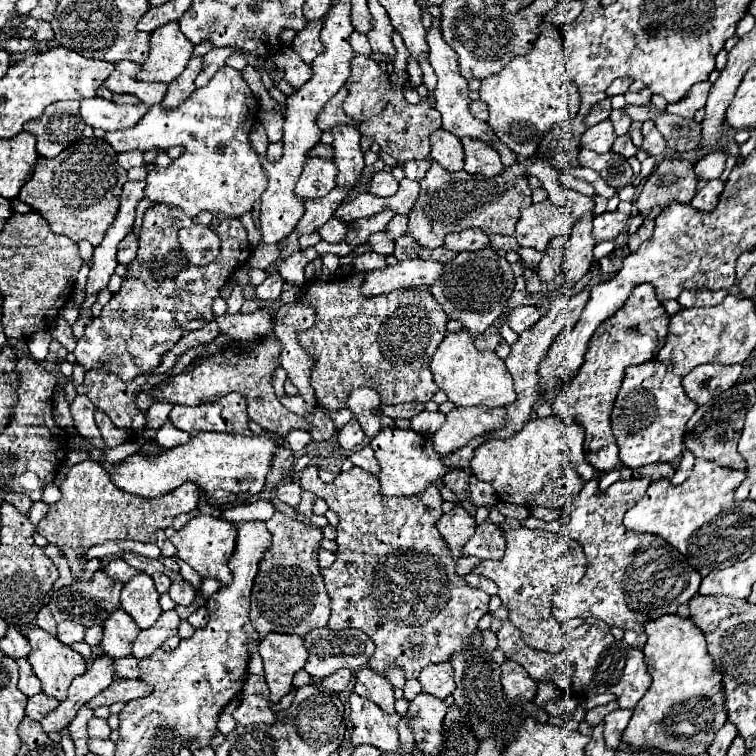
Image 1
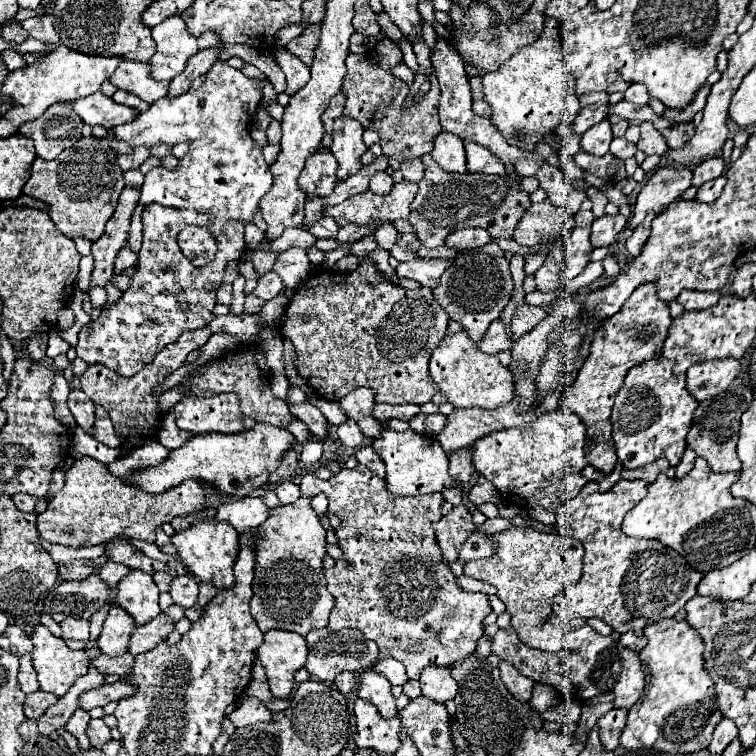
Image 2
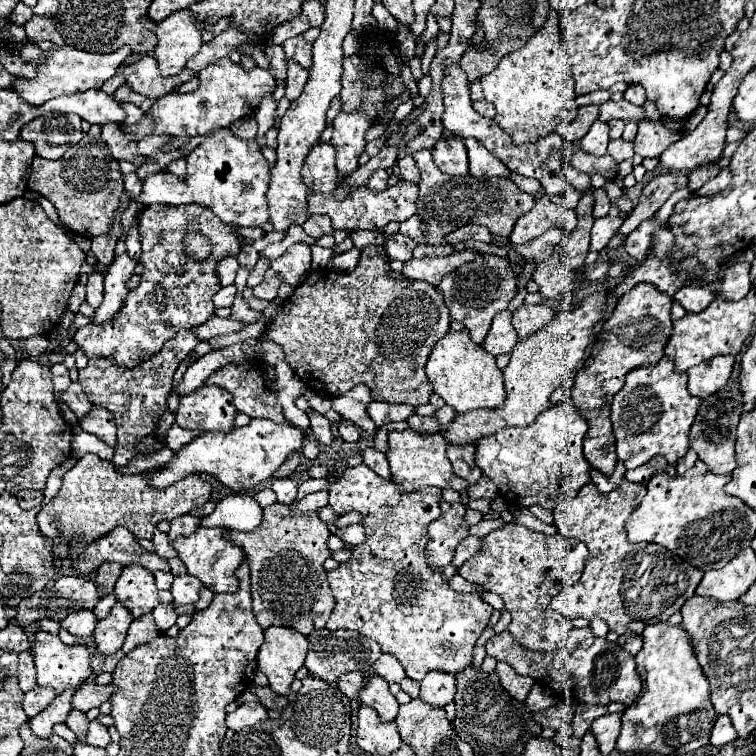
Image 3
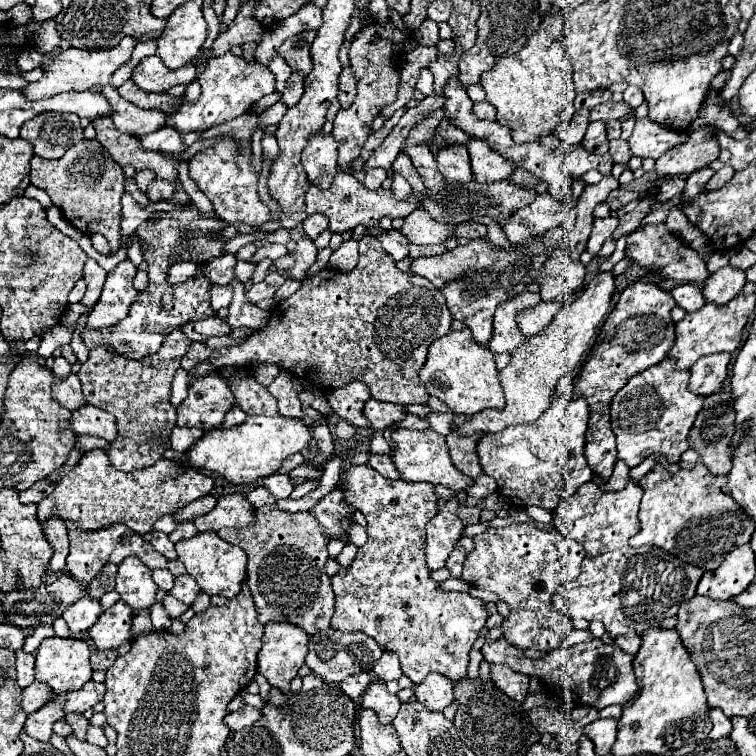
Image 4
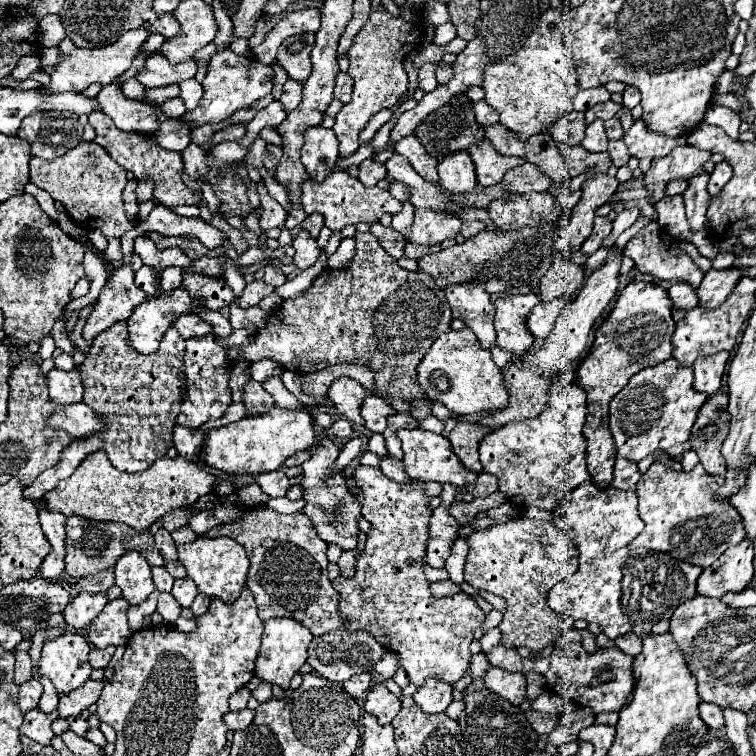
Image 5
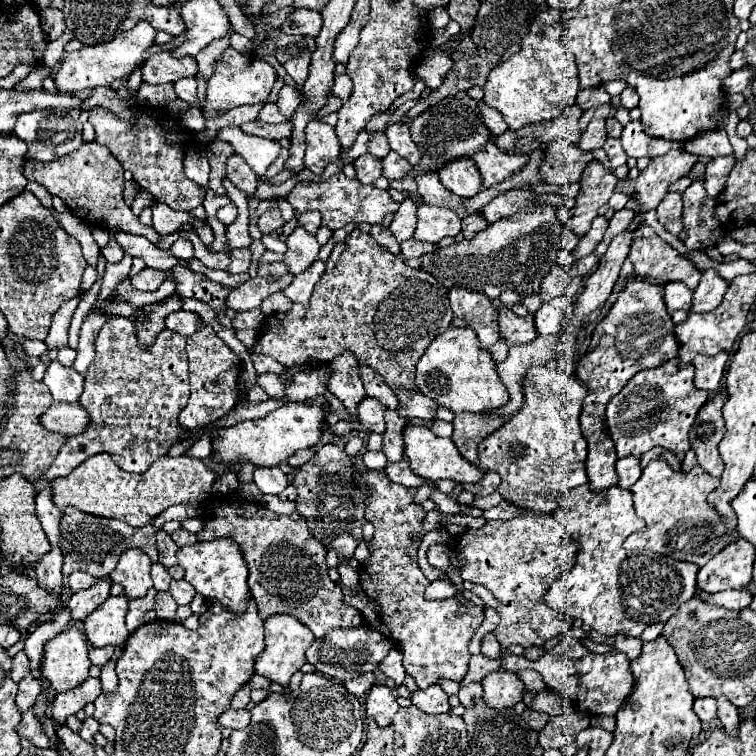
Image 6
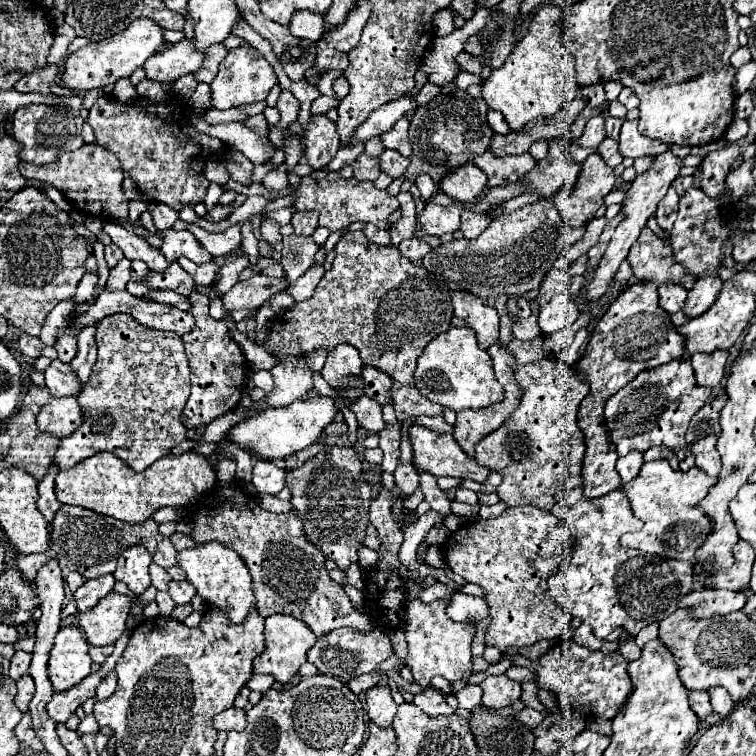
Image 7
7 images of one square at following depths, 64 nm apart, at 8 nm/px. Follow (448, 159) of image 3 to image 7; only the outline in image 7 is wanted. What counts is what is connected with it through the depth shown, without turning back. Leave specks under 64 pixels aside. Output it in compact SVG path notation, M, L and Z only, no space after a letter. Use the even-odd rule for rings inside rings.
M474 164L458 168L452 176L446 176L440 182L440 190L464 204L474 202L486 188L486 176Z

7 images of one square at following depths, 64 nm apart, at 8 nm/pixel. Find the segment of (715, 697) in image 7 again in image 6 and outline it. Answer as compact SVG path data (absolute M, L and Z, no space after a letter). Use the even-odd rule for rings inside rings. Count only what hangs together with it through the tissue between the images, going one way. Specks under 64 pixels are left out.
M716 696L716 704L718 704L718 718L720 718L722 726L728 732L736 732L736 724L740 720L738 708L732 706L732 702L728 702L724 696Z

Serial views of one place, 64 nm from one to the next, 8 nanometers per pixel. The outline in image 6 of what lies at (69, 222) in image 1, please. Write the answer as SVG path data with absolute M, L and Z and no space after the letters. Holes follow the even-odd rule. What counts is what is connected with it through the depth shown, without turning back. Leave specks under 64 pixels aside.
M84 142L78 150L54 162L42 164L42 162L28 160L24 164L24 176L28 180L36 180L42 186L46 186L50 194L60 196L68 204L74 216L94 216L98 226L104 226L104 220L100 220L102 216L128 216L132 222L134 214L130 212L130 206L122 198L124 170L120 162L110 154L110 150L96 142L90 142L90 144ZM110 238L108 246L102 250L102 254L104 254L104 258L106 258L108 262L112 262L112 264L122 260L122 248L116 244L116 240L114 240L114 238Z

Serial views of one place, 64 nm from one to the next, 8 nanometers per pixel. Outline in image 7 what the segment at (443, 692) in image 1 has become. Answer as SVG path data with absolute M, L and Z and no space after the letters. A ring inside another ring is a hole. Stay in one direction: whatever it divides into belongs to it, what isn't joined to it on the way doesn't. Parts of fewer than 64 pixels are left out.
M428 688L420 694L416 694L414 704L428 716L452 716L454 714L454 710L446 704L444 696L434 688Z

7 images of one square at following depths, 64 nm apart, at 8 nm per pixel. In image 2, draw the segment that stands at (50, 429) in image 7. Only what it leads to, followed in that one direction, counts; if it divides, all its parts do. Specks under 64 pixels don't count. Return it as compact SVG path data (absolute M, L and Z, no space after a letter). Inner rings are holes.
M96 408L96 422L94 422L94 428L92 428L92 434L96 440L100 440L102 444L110 446L110 448L116 448L120 442L118 442L118 436L114 432L114 426L112 426L112 420L108 416L108 412L104 408Z

